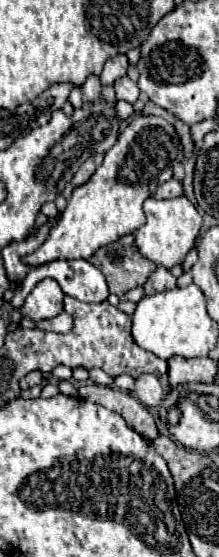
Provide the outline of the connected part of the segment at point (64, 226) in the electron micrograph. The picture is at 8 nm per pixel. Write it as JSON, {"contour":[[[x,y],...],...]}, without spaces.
{"contour":[[[155,115],[135,117],[121,131],[117,143],[105,153],[105,161],[93,173],[93,177],[85,185],[75,187],[67,203],[67,209],[61,213],[59,223],[51,229],[49,239],[35,253],[27,255],[25,261],[33,267],[39,267],[43,263],[49,263],[51,259],[89,259],[99,247],[115,243],[123,235],[129,235],[135,229],[139,229],[145,223],[145,213],[141,209],[143,201],[151,197],[159,185],[163,185],[165,181],[173,177],[173,165],[179,161],[179,155],[181,155],[181,141],[169,121],[165,121],[163,117],[155,117]]]}

